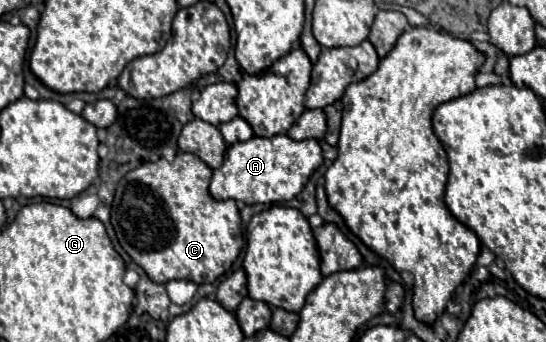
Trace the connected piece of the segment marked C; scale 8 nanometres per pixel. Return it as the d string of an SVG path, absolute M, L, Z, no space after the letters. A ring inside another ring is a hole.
M179 151L175 161L149 161L129 171L117 185L111 225L121 247L145 269L151 281L187 279L197 285L225 275L243 247L239 209L233 199L217 201L209 193L211 167L193 153Z

